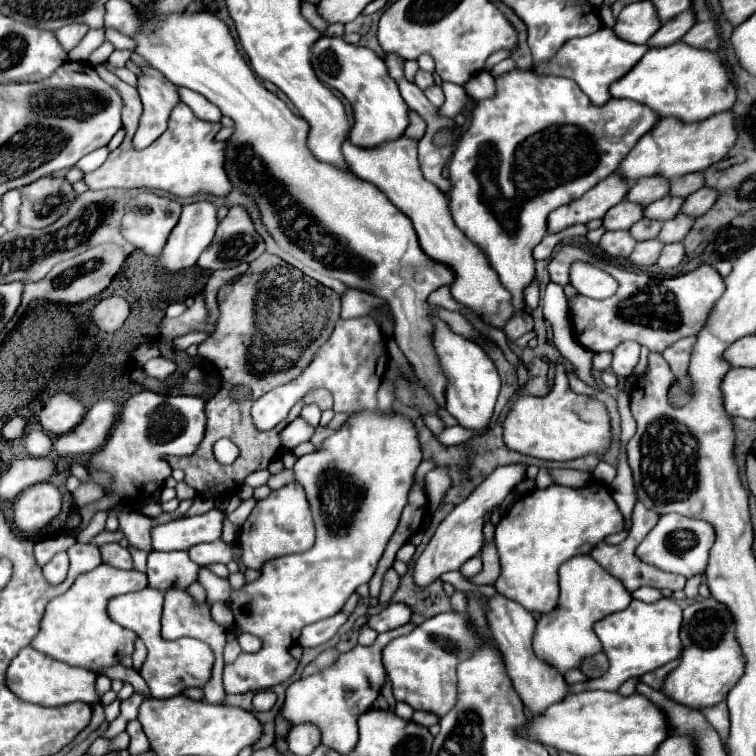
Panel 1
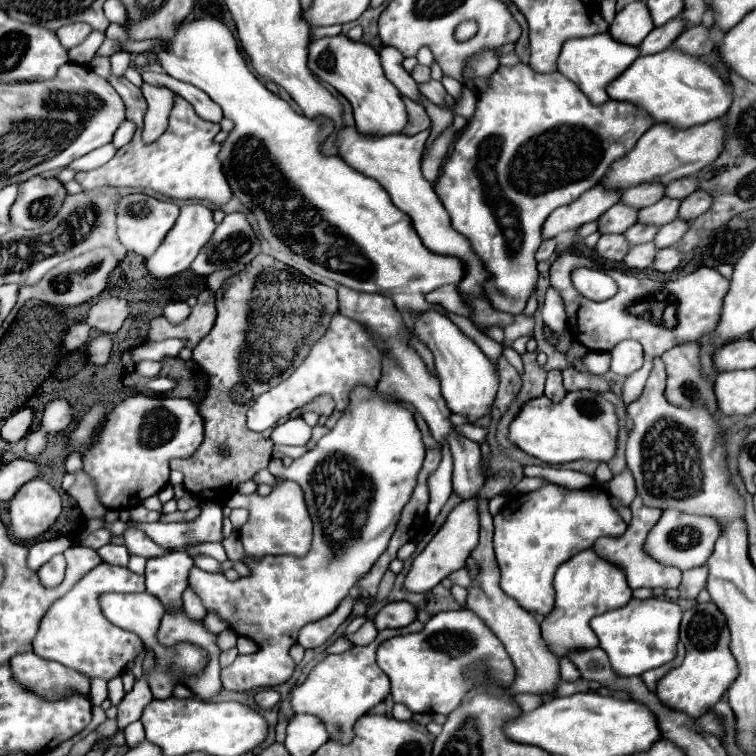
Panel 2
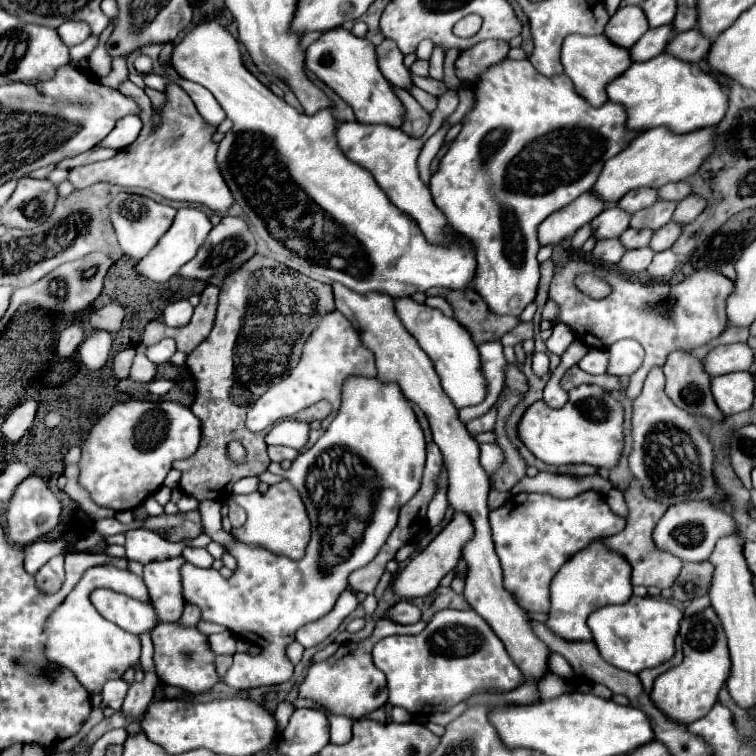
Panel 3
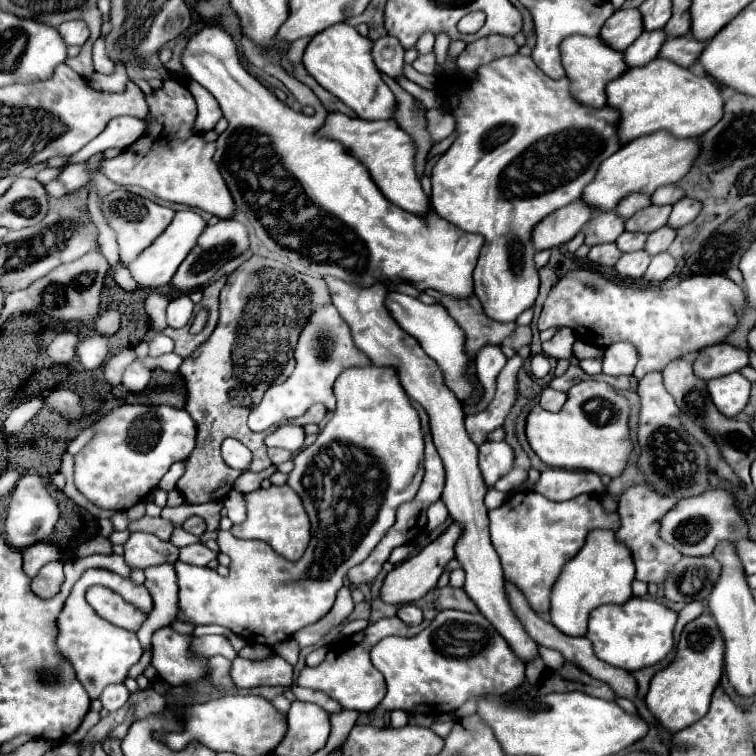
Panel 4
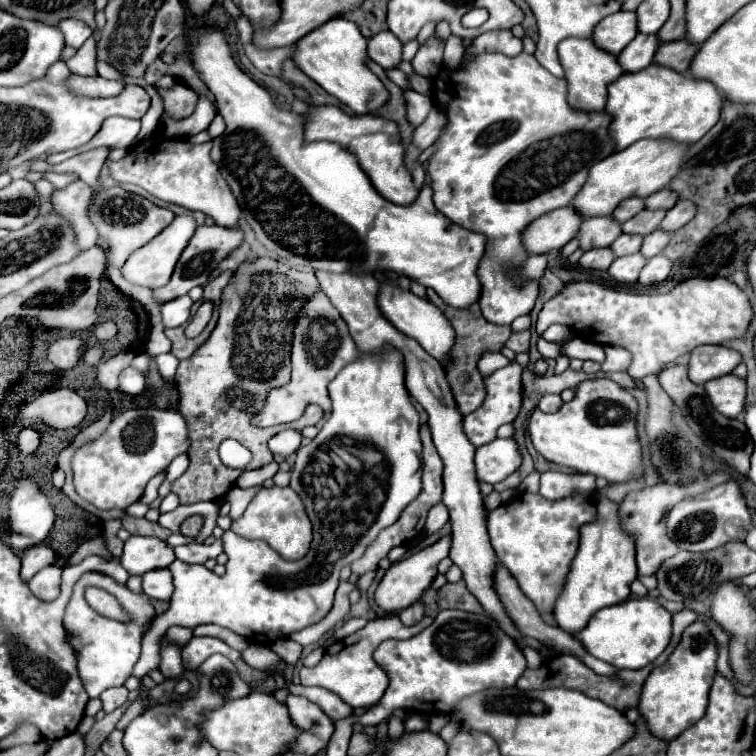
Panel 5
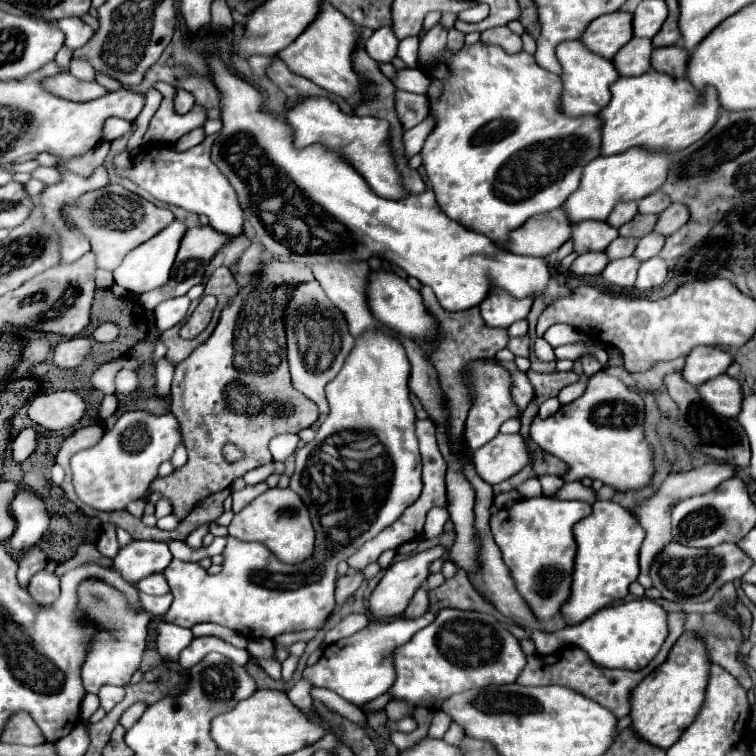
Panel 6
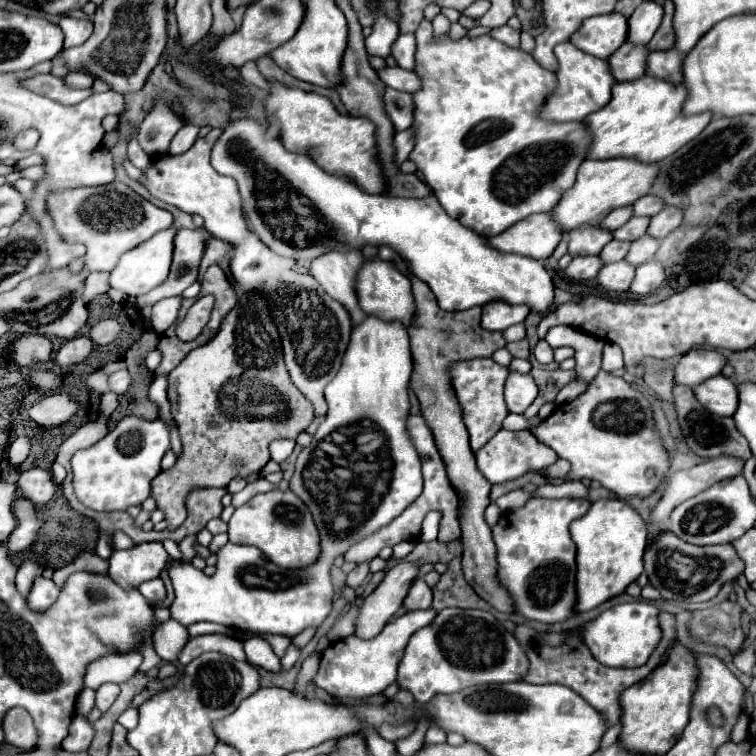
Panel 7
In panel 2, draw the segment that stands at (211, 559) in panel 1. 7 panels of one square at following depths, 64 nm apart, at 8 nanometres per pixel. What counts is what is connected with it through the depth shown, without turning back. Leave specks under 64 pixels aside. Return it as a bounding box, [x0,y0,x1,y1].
[188,542,228,563]

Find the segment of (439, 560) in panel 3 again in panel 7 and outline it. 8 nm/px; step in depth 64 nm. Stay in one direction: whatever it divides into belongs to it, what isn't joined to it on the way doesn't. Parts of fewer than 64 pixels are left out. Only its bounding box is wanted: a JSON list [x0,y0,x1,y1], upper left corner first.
[356,562,420,638]

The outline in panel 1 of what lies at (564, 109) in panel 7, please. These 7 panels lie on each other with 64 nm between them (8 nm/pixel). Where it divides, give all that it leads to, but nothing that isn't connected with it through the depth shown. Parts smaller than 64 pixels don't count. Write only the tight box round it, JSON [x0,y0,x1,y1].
[532,26,648,104]

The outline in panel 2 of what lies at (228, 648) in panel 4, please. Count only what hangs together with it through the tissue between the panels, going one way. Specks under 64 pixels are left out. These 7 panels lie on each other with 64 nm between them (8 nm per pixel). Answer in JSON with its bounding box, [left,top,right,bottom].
[218,628,238,650]

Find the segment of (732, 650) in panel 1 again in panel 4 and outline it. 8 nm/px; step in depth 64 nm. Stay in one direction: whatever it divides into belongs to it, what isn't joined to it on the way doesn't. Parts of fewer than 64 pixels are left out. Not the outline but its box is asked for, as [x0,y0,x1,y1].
[646,612,724,732]

